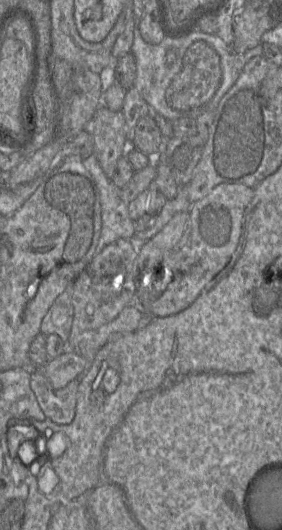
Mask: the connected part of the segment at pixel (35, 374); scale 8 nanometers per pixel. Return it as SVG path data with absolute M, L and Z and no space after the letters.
M38 369L31 371L30 387L45 416L57 424L70 424L76 413L79 380L73 379L61 389L53 388Z

